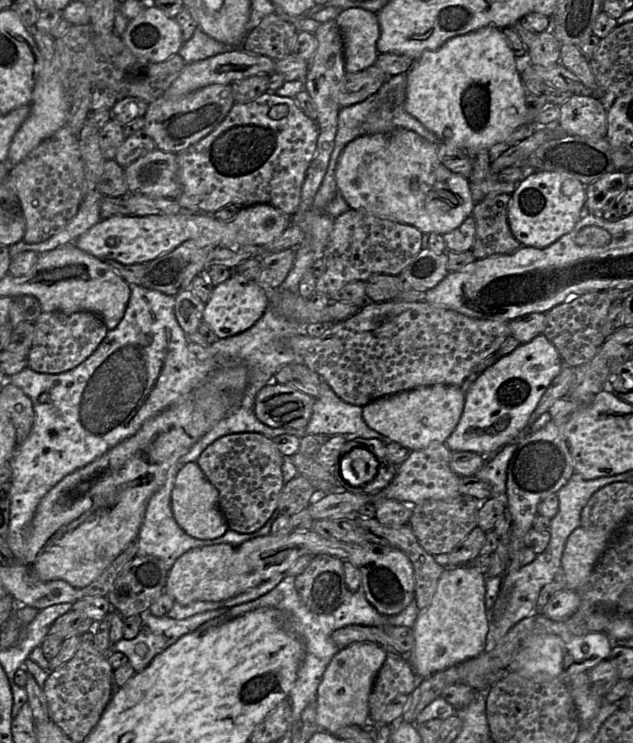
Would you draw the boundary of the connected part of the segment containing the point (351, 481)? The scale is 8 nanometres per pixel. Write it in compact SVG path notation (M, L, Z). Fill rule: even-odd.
M353 448L339 457L340 475L349 485L358 487L369 482L376 474L378 462L366 449Z

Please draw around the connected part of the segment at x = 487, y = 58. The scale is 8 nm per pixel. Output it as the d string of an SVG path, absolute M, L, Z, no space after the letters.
M496 26L483 27L463 35L452 37L435 50L424 50L407 72L405 110L437 135L444 143L453 144L461 150L489 150L493 145L507 140L518 127L524 124L530 124L527 123L525 87L516 68L515 57L502 35L502 30Z

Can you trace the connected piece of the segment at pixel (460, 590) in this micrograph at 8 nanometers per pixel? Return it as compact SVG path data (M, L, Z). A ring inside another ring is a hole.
M468 566L446 567L441 574L430 604L419 610L414 626L414 647L408 656L403 656L419 679L476 657L484 652L489 631L489 613L485 609L485 576Z

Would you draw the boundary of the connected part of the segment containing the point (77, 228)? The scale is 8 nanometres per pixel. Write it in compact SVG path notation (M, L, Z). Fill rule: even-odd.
M94 190L81 203L77 214L58 233L40 243L26 243L21 240L8 247L11 258L24 251L34 251L43 254L67 243L75 242L82 234L102 220L100 215L104 195Z

